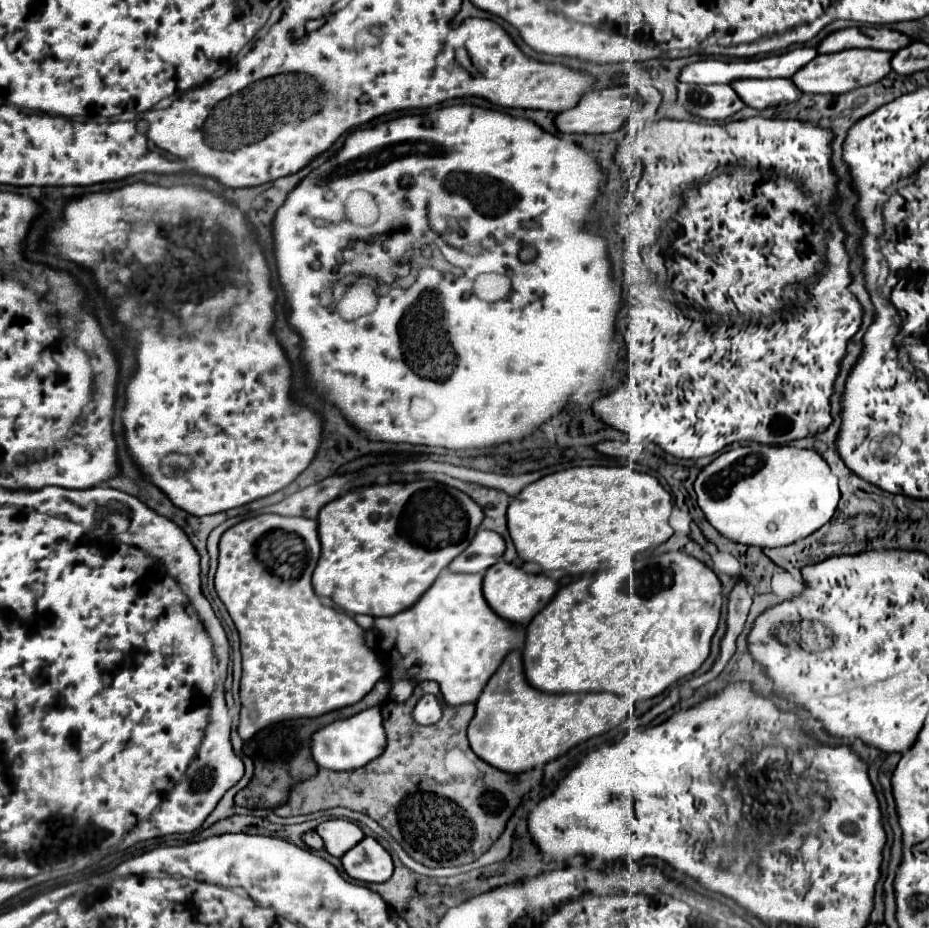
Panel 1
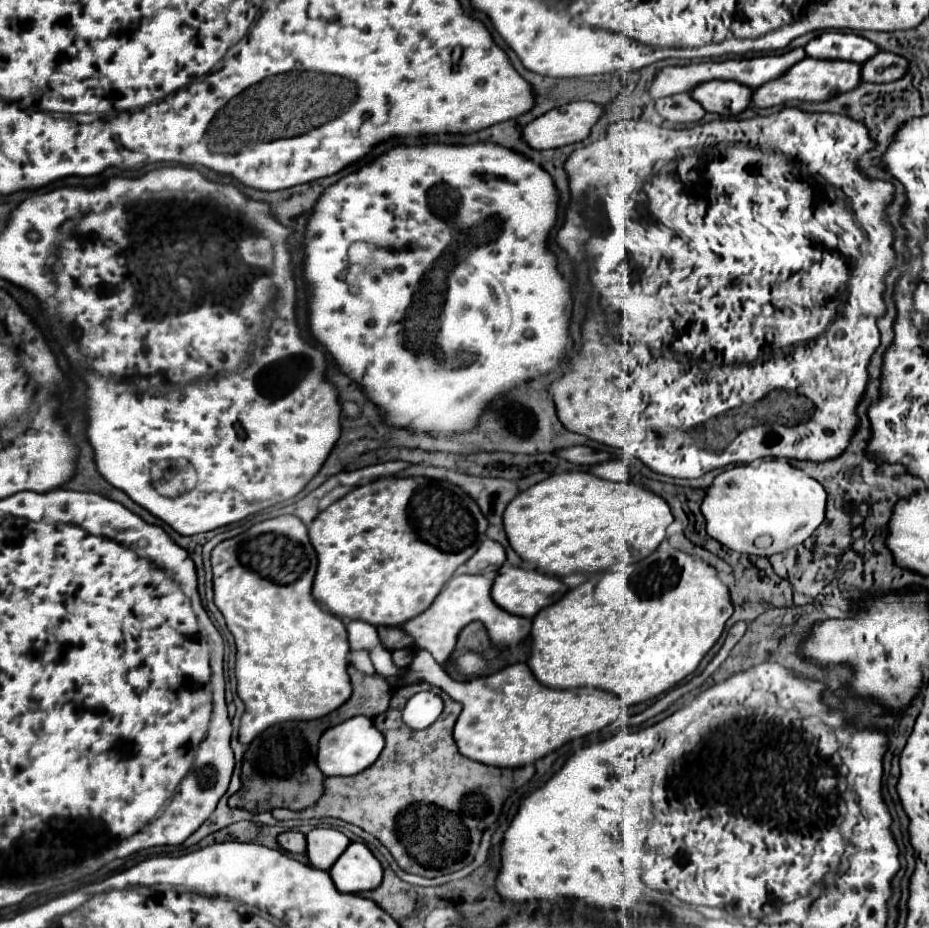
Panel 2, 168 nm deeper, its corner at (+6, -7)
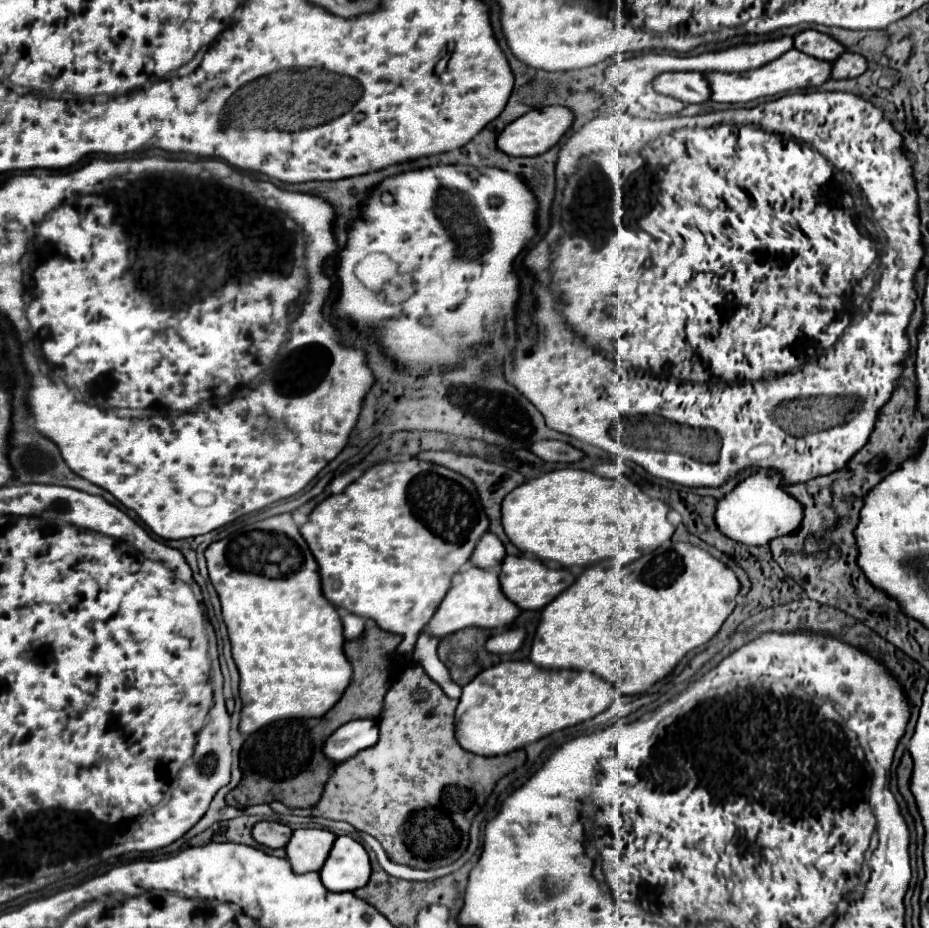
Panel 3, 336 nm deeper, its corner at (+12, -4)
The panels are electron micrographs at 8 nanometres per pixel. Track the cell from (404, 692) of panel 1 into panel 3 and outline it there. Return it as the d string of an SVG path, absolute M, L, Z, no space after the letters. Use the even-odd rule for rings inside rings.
M508 660L482 670L472 682L462 688L460 704L456 710L456 740L460 746L472 754L496 756L508 754L528 744L588 718L604 712L616 698L616 688L592 672L580 670L544 670L530 660Z

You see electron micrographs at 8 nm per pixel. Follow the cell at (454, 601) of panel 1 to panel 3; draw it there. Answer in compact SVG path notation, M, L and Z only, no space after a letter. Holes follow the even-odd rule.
M468 568L464 572L458 572L452 580L452 588L448 590L446 598L442 600L440 608L424 628L424 632L436 632L436 636L448 636L452 632L458 632L462 628L502 628L510 626L518 618L520 610L514 602L510 602L500 588L498 572L496 570L484 570L484 568Z

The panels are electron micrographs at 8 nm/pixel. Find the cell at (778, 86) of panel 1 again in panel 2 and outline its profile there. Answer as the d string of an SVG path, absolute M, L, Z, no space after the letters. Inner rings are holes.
M710 81L696 87L690 95L706 107L710 113L718 115L740 115L752 105L752 87L734 81Z

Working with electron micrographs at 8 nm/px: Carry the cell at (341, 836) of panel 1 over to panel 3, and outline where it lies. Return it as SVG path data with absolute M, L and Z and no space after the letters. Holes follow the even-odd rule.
M298 828L286 844L286 858L292 872L318 872L326 862L336 836L324 828Z

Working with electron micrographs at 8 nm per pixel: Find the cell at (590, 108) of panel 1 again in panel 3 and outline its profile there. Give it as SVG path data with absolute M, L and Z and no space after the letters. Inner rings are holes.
M548 106L548 108L540 108L540 110L532 110L524 116L520 116L518 120L510 122L502 134L496 140L496 146L506 152L508 156L538 156L548 152L560 138L562 134L572 126L574 114L564 108L564 106Z

